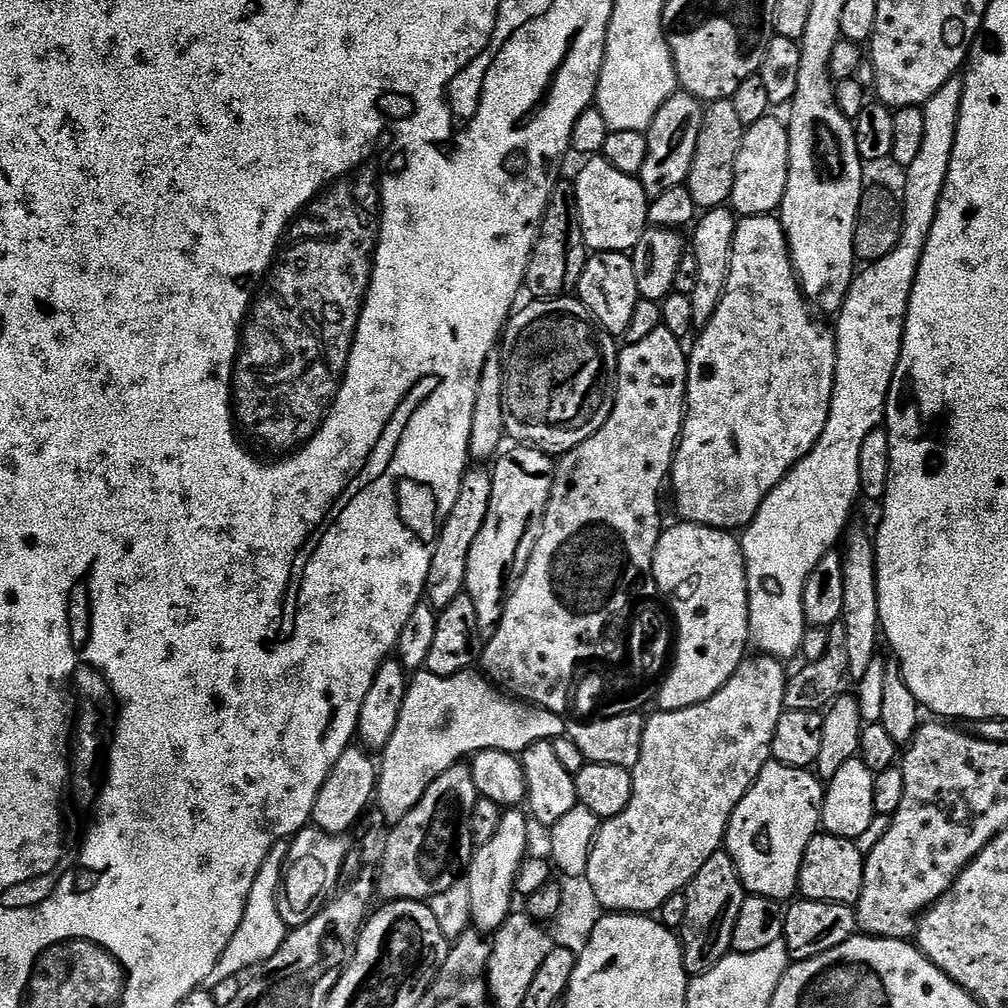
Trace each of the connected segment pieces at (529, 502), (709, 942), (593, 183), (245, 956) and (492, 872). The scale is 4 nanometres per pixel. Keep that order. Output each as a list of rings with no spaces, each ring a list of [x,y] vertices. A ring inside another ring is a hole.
[[[539,447],[512,448],[501,451],[491,465],[492,493],[490,494],[490,510],[486,514],[486,522],[482,522],[482,530],[478,530],[478,538],[474,538],[474,546],[470,546],[470,558],[466,558],[466,595],[474,602],[474,610],[478,610],[478,626],[481,637],[487,638],[502,622],[504,607],[511,596],[520,576],[530,562],[530,554],[540,537],[542,522],[546,514],[548,499],[552,493],[553,457],[540,452]]]
[[[727,851],[715,852],[704,863],[702,870],[694,874],[684,892],[686,918],[682,929],[684,965],[689,977],[700,976],[706,970],[718,966],[718,962],[722,962],[722,958],[732,951],[734,922],[738,922],[738,910],[742,910],[745,895],[744,883],[740,881],[740,875]]]
[[[592,158],[580,168],[574,187],[578,214],[582,226],[585,246],[593,253],[631,253],[638,246],[642,234],[648,231],[648,206],[650,198],[637,177],[614,170],[610,162],[603,158]]]
[[[281,842],[275,844],[266,858],[262,862],[262,870],[258,870],[258,878],[254,878],[254,886],[250,889],[250,898],[246,902],[246,910],[242,914],[242,922],[238,926],[234,938],[230,938],[230,943],[226,950],[222,950],[222,958],[214,966],[214,970],[208,975],[208,984],[215,986],[243,977],[243,972],[248,972],[251,968],[267,965],[274,954],[282,946],[282,942],[288,936],[290,929],[282,922],[282,914],[278,914],[278,894],[280,893],[280,879],[284,873],[284,863],[288,857],[288,844]]]
[[[516,806],[501,811],[498,828],[490,842],[479,845],[473,851],[471,860],[466,865],[466,881],[469,886],[471,923],[477,932],[495,934],[514,911],[514,893],[516,874],[520,864],[529,855],[528,822],[529,817],[520,813]]]

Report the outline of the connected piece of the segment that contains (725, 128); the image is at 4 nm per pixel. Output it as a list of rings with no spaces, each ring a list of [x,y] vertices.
[[[714,100],[705,107],[702,118],[702,134],[698,134],[698,150],[694,150],[694,162],[686,187],[694,198],[697,209],[725,207],[734,190],[734,166],[738,162],[738,150],[742,150],[742,138],[746,125],[734,111],[731,100]]]

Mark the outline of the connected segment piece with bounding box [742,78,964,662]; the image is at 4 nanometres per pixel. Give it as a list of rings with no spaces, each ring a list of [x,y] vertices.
[[[953,78],[947,80],[942,90],[938,90],[938,94],[934,94],[934,98],[930,98],[922,106],[926,118],[926,134],[918,158],[914,158],[914,162],[906,170],[905,176],[908,177],[904,180],[904,196],[902,192],[904,225],[898,242],[894,250],[890,250],[890,254],[886,254],[880,260],[871,261],[857,271],[852,278],[852,285],[846,294],[844,304],[835,317],[836,377],[830,402],[830,418],[826,418],[826,430],[822,430],[822,438],[818,438],[815,446],[784,475],[784,481],[765,498],[758,514],[742,532],[744,565],[748,575],[748,635],[751,643],[755,647],[756,644],[760,647],[757,649],[763,655],[774,656],[781,662],[788,662],[791,656],[800,656],[802,638],[806,631],[802,610],[804,587],[814,566],[818,566],[824,555],[841,543],[849,527],[848,515],[856,504],[856,498],[861,495],[859,455],[862,444],[868,434],[884,424],[884,408],[888,405],[888,391],[902,350],[904,323],[908,317],[908,303],[914,278],[918,274],[924,247],[934,226],[946,174],[950,170],[963,93],[963,79]]]

